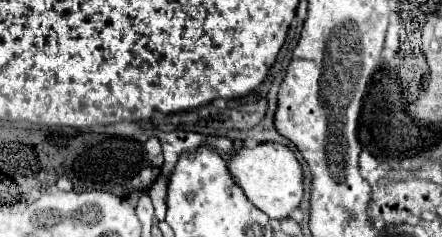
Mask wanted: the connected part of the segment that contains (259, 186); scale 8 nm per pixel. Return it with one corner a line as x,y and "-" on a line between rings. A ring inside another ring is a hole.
261,143
253,149
243,147
231,155
227,163
235,183
243,189
247,199
271,219
285,219
293,209
299,207
305,193
305,175
301,163
289,147
279,143

